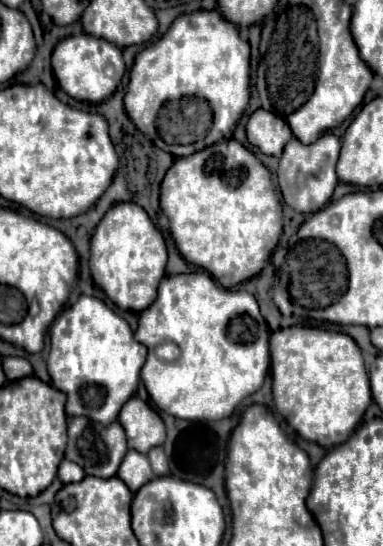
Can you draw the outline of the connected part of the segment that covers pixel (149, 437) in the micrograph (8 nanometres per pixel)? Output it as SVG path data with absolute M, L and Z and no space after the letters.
M139 396L129 398L119 412L119 422L127 432L129 448L137 452L149 452L153 446L165 442L165 424L161 416Z

